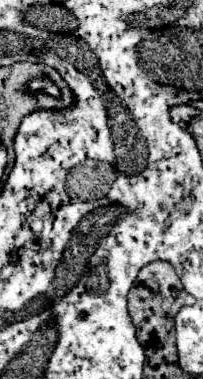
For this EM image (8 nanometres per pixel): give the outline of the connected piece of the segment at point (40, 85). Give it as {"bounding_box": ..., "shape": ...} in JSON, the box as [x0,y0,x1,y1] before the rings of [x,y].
{"bounding_box":[29,80,59,96],"shape":[[[31,80],[29,92],[47,92],[47,94],[53,94],[53,96],[59,94],[59,90],[49,80]]]}

